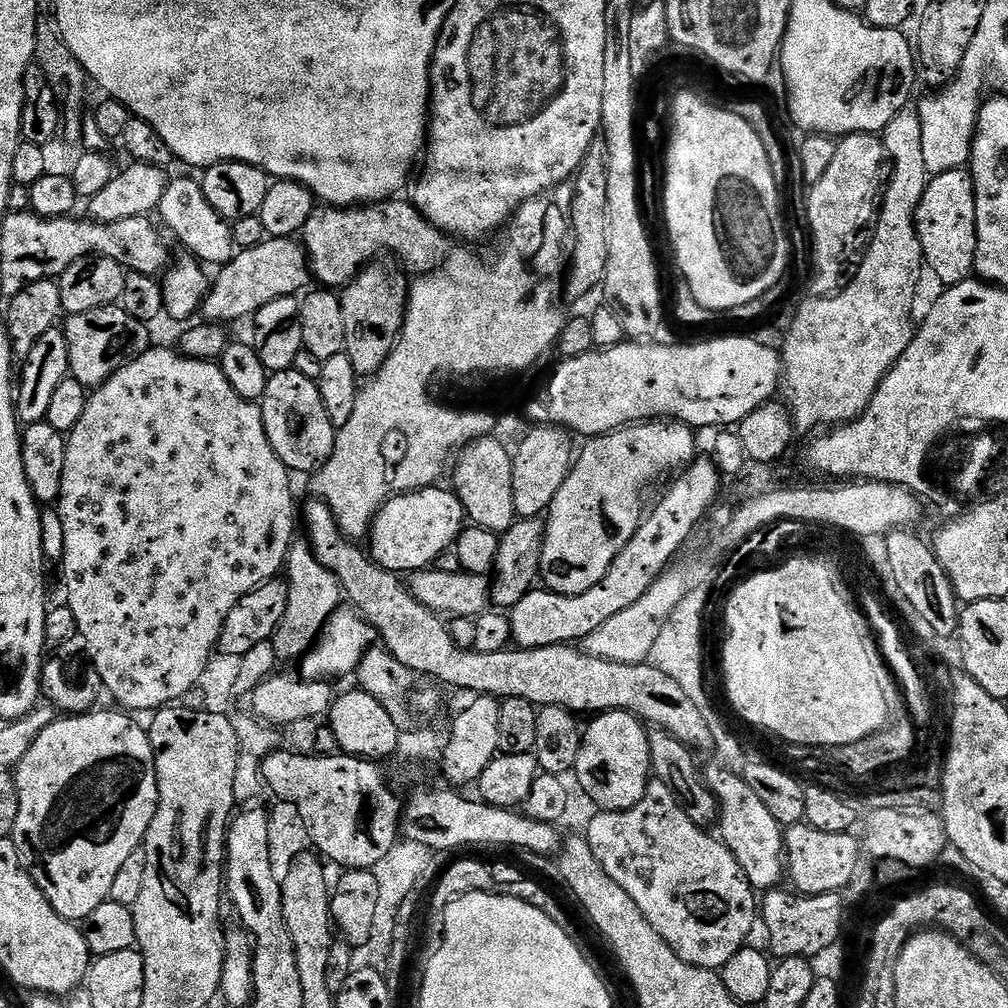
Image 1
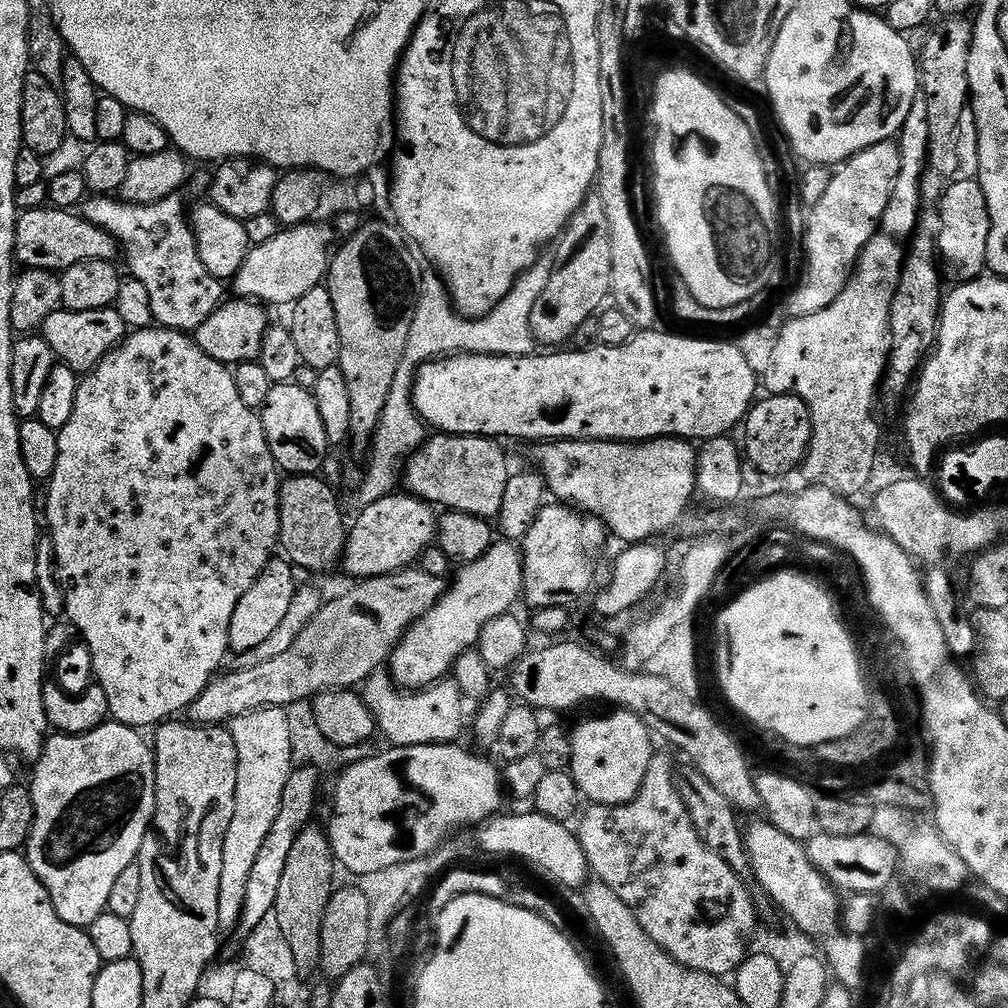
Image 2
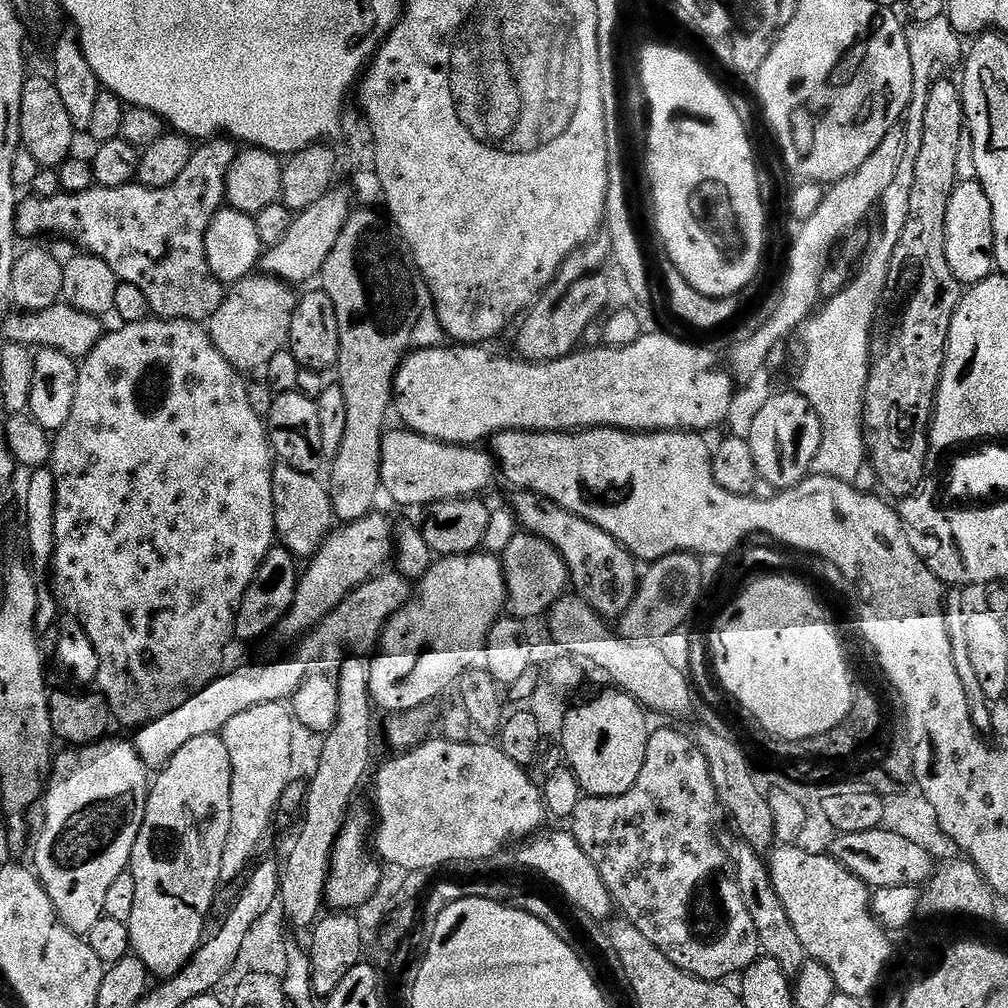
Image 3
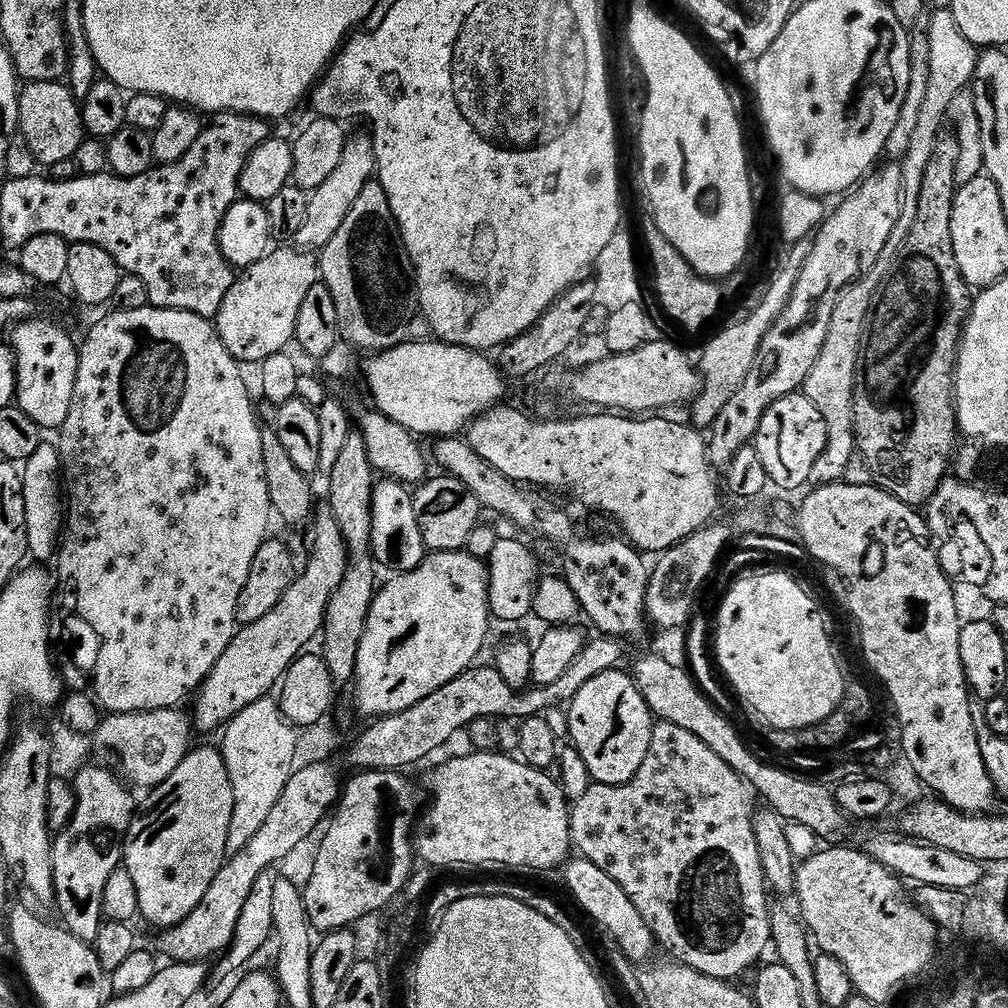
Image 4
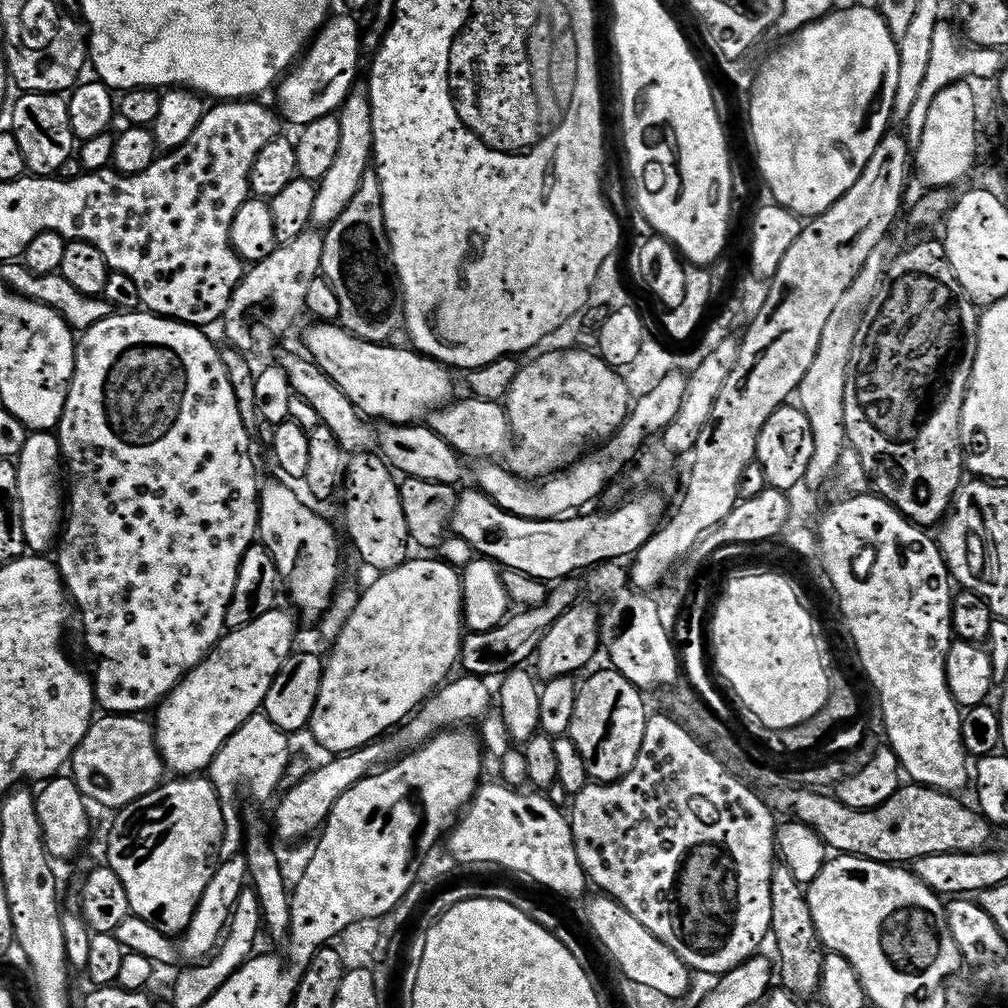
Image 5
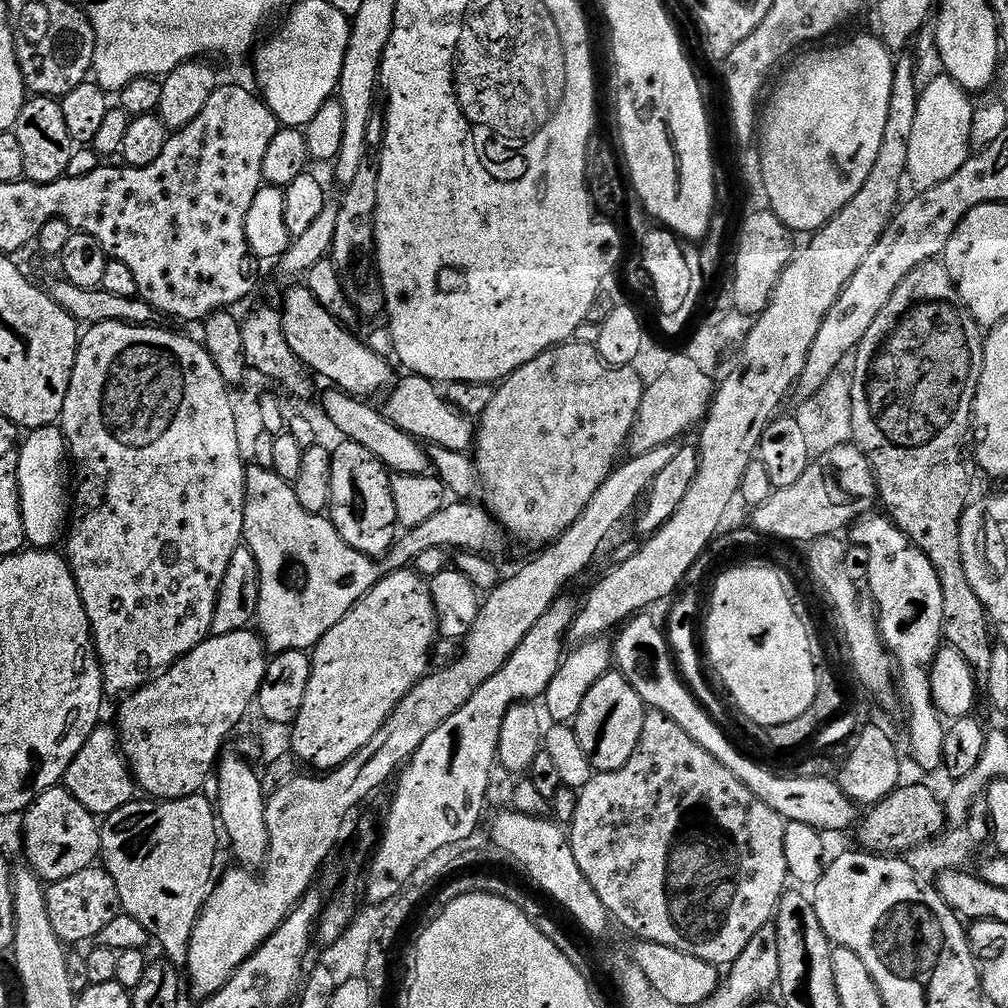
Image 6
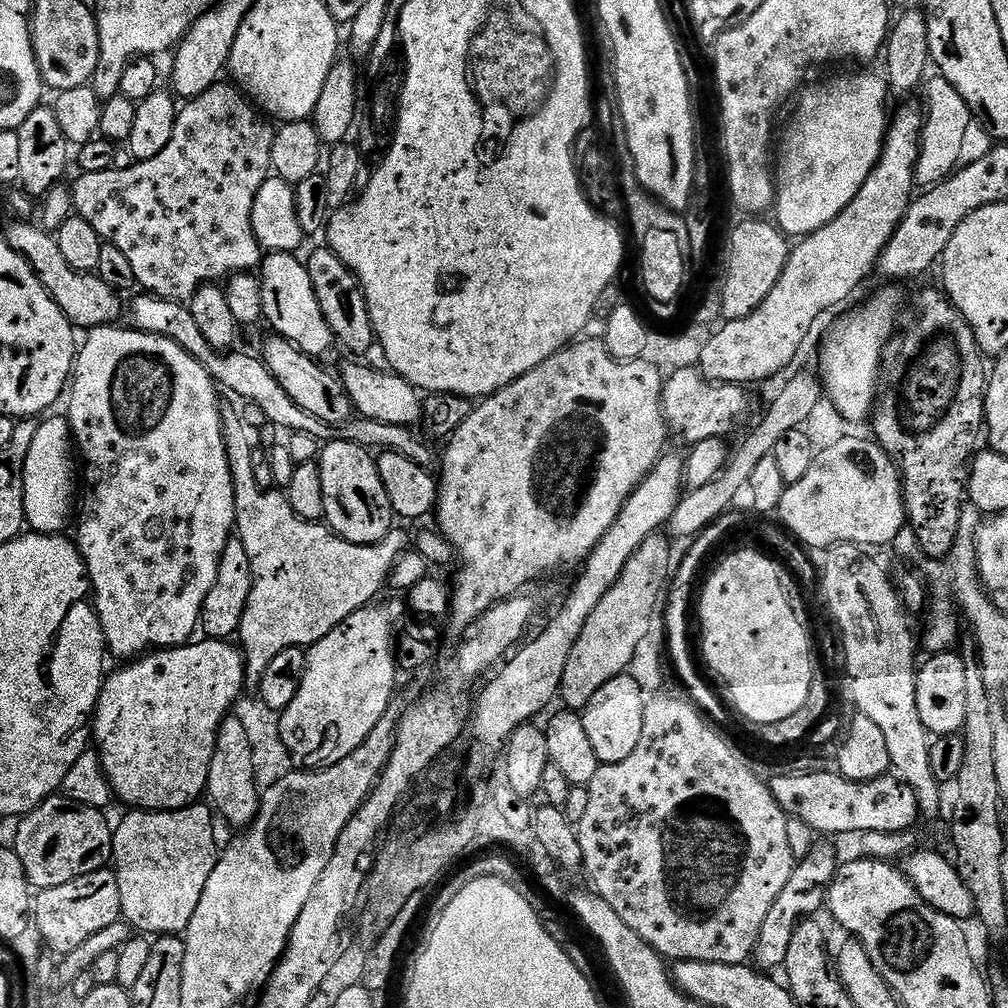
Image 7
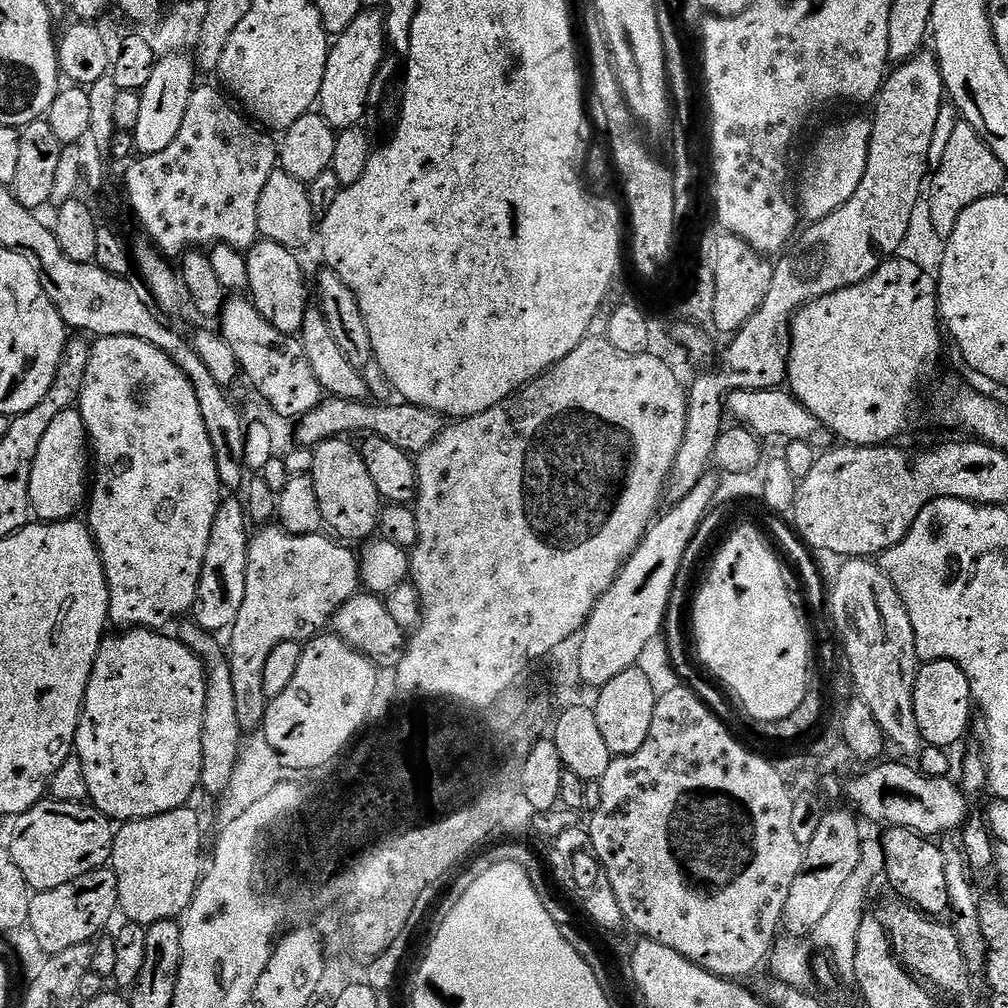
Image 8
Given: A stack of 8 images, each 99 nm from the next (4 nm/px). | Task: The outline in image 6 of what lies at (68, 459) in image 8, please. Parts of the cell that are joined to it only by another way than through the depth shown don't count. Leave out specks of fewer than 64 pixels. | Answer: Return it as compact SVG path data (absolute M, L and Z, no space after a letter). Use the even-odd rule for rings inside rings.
M56 426L31 429L23 437L18 451L18 482L25 541L36 550L55 549L56 543L65 539L66 525L70 520L70 492L64 489L66 441L63 431Z

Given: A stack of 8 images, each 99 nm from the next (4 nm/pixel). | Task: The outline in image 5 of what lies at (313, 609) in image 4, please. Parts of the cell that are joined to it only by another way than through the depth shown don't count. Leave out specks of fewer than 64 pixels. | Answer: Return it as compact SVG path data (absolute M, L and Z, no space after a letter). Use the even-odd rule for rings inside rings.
M277 606L271 612L254 618L254 622L241 628L231 629L216 643L212 653L193 672L188 673L166 699L160 701L154 712L156 745L160 748L160 757L164 759L169 773L187 778L211 769L212 759L218 754L218 750L222 750L222 746L228 739L239 730L242 722L246 722L263 709L264 699L266 694L270 694L270 686L278 670L294 651L292 643L296 640L297 617L291 611L283 612L282 608Z

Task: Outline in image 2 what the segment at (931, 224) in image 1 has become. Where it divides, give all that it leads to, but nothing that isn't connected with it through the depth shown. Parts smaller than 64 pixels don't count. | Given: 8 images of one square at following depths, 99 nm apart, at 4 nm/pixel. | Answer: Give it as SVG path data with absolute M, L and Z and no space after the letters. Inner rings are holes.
M953 179L940 199L940 238L938 252L948 263L948 268L960 282L977 279L985 271L988 255L986 246L990 238L990 214L986 206L986 194L979 179Z

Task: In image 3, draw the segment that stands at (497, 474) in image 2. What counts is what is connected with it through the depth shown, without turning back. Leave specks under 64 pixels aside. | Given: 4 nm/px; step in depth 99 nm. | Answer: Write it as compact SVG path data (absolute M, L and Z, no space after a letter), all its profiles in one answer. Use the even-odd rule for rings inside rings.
M405 428L387 433L380 442L380 482L384 494L400 506L425 507L439 500L472 498L486 489L494 474L496 462L491 453L469 445L446 444L438 440L427 439L416 432L409 432Z

